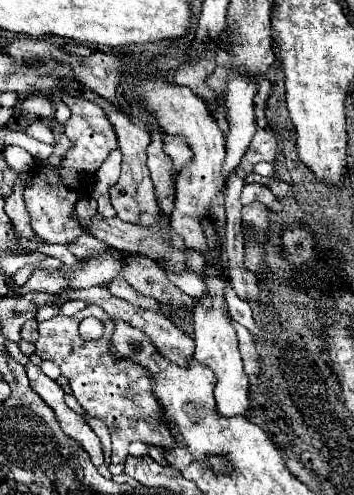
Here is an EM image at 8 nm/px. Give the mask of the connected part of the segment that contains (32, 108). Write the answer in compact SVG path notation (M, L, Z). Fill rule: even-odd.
M30 95L22 102L21 109L28 114L48 121L56 121L54 108L46 95Z

